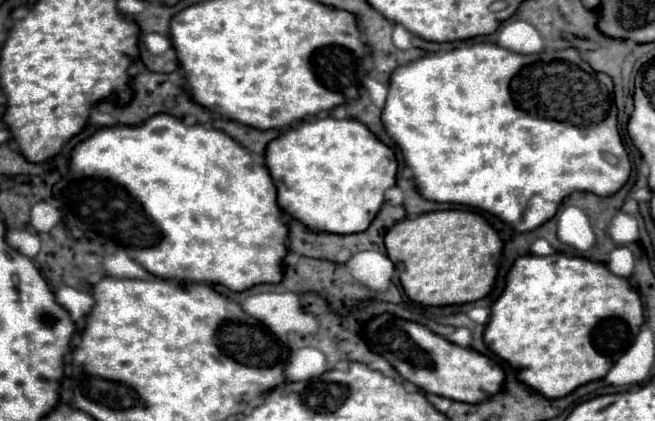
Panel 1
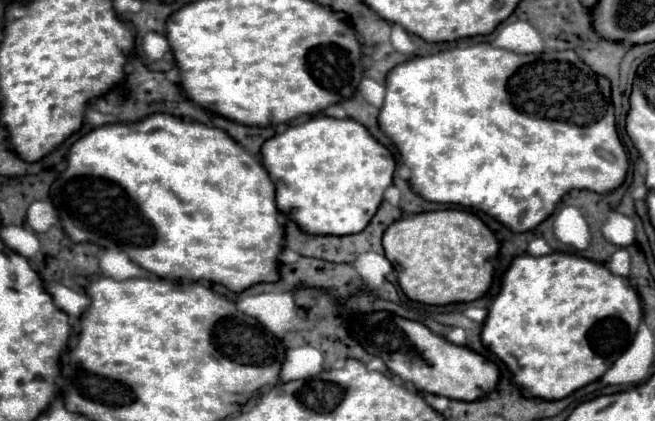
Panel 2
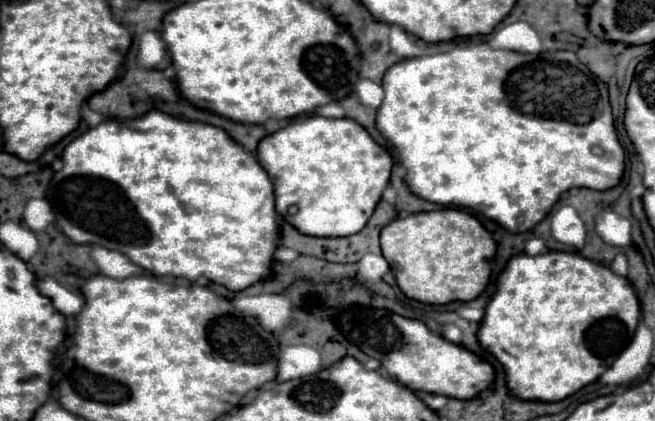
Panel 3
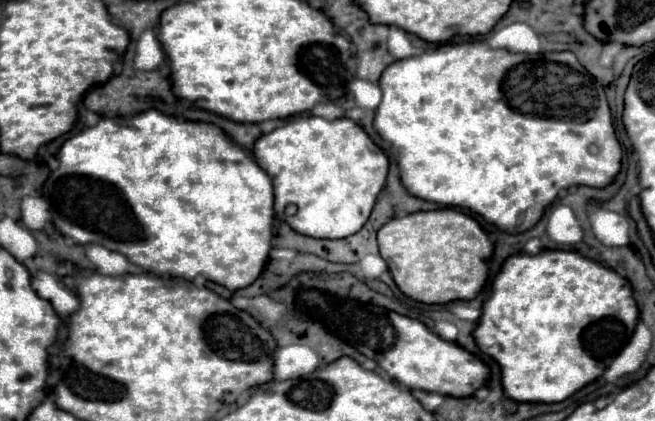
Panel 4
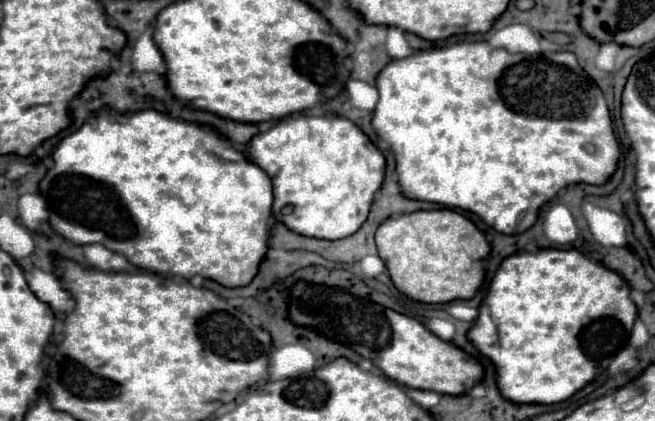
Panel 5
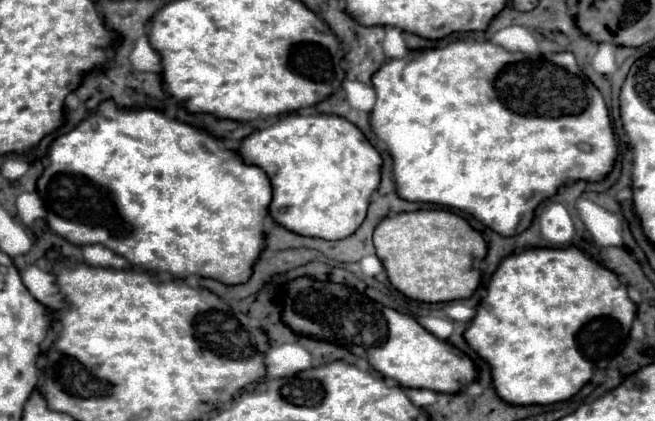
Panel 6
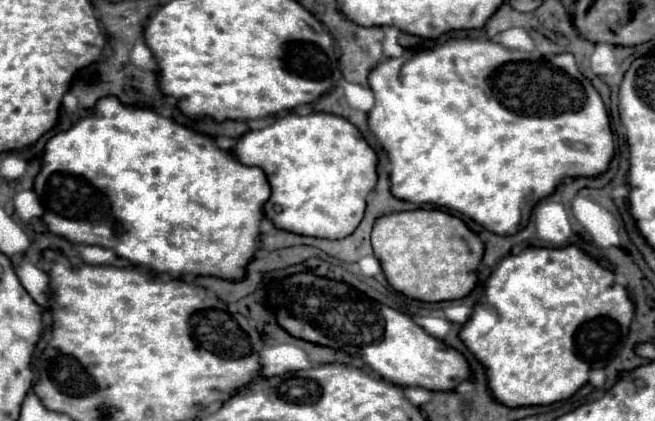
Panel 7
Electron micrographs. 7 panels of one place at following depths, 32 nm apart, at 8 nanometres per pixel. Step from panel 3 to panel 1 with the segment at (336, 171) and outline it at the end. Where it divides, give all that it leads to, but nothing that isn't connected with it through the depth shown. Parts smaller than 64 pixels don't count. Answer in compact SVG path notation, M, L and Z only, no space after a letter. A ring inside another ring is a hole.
M352 118L302 120L268 142L264 158L278 188L278 206L316 232L364 232L384 204L384 192L396 184L398 162L394 152Z

